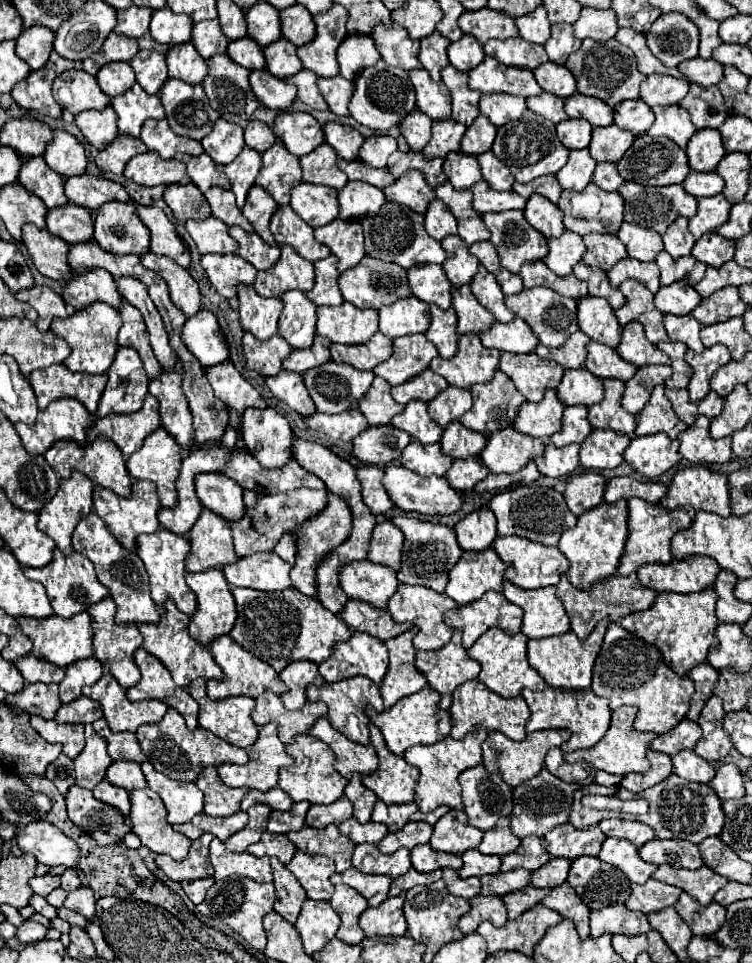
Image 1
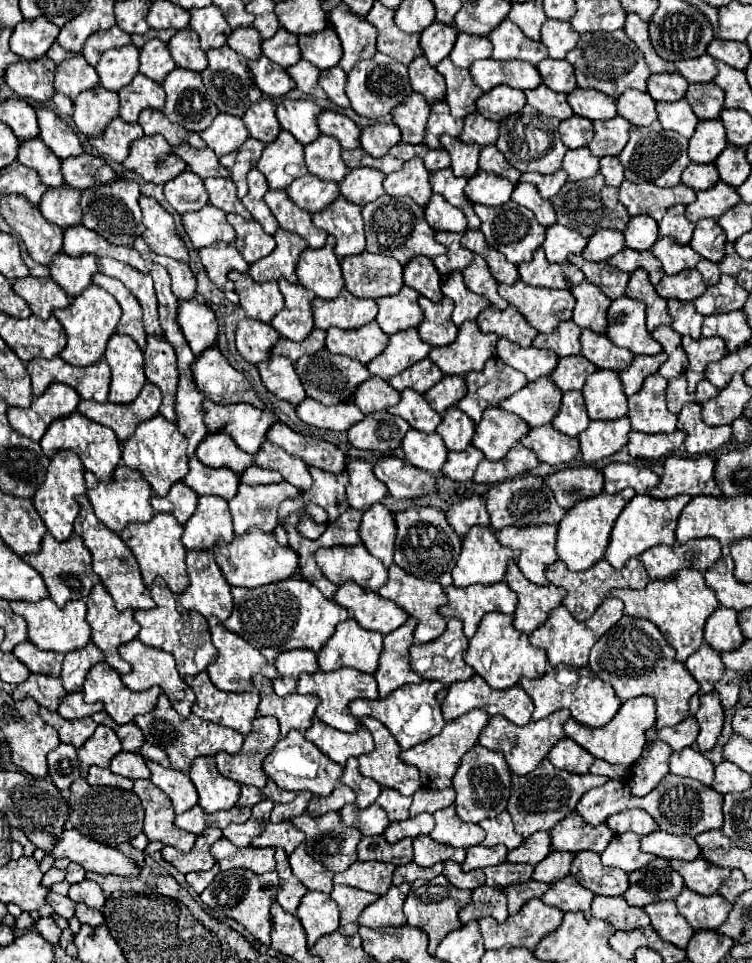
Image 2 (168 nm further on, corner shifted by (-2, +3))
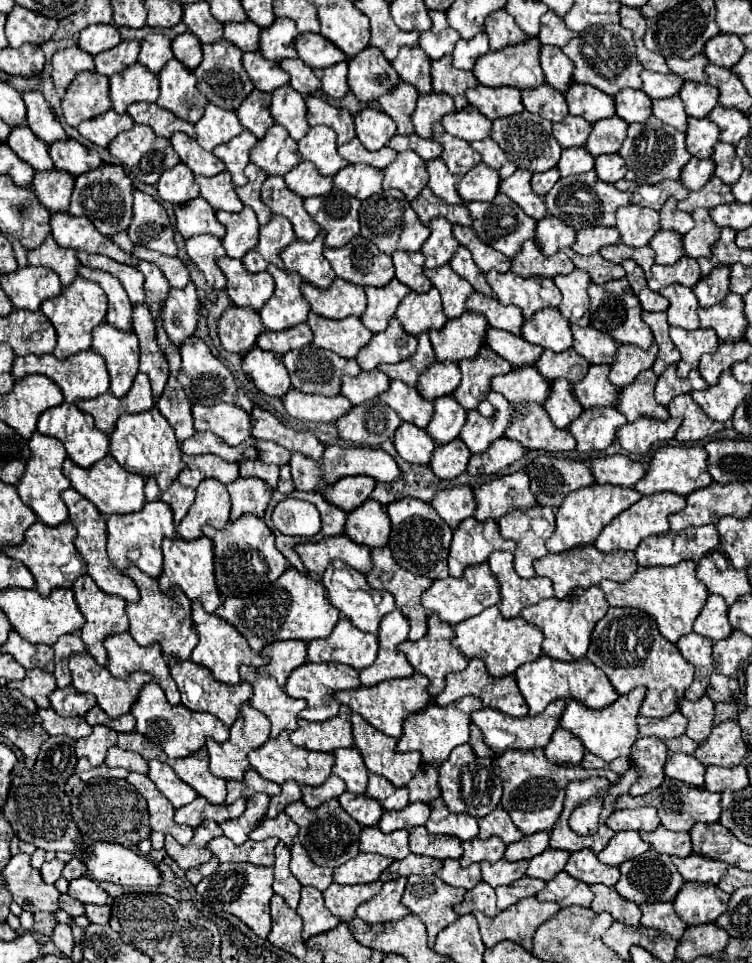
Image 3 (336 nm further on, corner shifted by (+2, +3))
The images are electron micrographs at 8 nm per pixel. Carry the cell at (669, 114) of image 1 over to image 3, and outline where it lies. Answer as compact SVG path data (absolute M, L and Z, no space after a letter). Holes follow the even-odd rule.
M670 96L670 98L662 98L662 100L654 100L654 108L652 108L652 114L656 118L660 118L664 124L670 124L674 126L676 130L680 132L686 132L688 124L688 114L684 110L684 104L680 100L680 96Z

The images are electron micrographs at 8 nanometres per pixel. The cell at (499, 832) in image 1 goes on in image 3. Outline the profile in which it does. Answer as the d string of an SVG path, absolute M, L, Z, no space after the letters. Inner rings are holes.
M496 808L492 810L488 816L480 818L478 820L478 826L480 826L480 840L488 840L492 836L498 836L504 840L504 844L512 844L512 842L518 842L524 834L512 824L510 816L506 810L502 808Z

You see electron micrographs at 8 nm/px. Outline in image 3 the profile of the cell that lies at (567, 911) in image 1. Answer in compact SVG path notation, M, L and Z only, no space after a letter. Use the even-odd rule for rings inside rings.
M560 872L554 880L546 882L546 886L536 894L542 902L556 902L560 906L584 906L588 908L592 902L590 886L572 878L568 872Z

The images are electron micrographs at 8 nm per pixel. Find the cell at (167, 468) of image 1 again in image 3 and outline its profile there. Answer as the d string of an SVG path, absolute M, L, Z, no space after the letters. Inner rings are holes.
M152 408L148 412L140 414L124 414L118 418L116 430L110 434L110 454L118 460L122 468L126 468L132 474L144 476L144 478L156 478L158 488L164 492L184 470L180 444L176 440L176 434L168 420L158 412L158 408Z

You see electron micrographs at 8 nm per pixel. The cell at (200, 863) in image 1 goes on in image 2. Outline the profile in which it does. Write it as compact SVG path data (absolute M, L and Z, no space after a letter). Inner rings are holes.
M206 828L198 838L196 838L196 844L190 852L180 852L176 850L174 846L164 846L162 850L162 856L166 862L174 864L182 874L188 874L188 872L200 872L200 870L210 870L216 860L212 858L210 854L210 846L222 838L222 830L220 828Z

